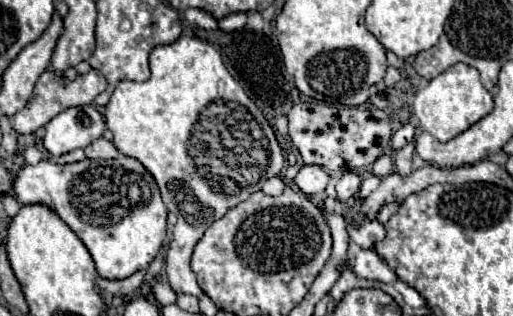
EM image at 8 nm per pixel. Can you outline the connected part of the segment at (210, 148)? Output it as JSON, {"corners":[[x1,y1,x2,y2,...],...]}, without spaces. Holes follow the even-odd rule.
{"corners":[[182,35,174,43,158,45,150,53,150,71,152,75,144,83,120,81,116,85,104,113,106,127,114,133,116,149,128,157,138,159,152,173,166,207,178,217,166,253,166,273,170,287,176,293,202,295,196,275,190,269,190,257,196,243,210,227,210,223,220,219,226,209,246,201,252,193,260,191,270,177,280,175,284,167,284,155,266,117,246,95,242,85,228,73,220,53,210,43],[212,159,220,163,214,167]]}

